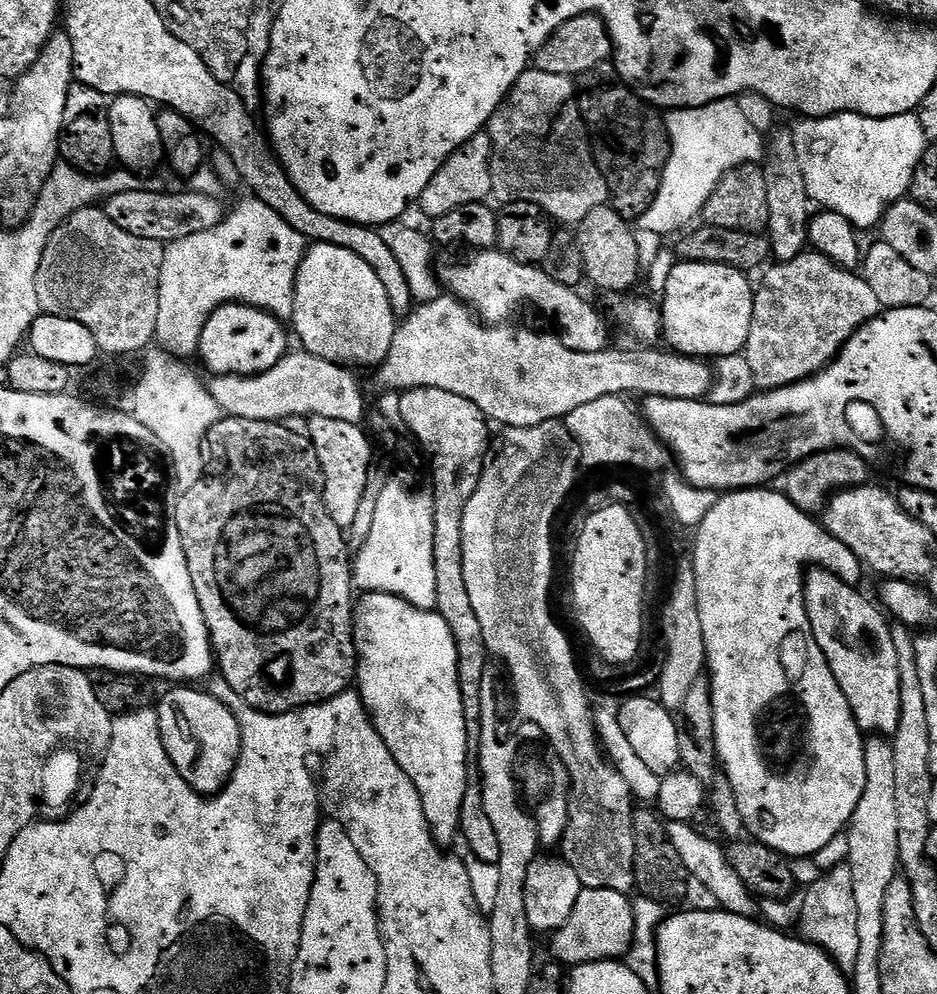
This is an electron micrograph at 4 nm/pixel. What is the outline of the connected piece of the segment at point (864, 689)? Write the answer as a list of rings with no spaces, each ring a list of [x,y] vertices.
[[[825,568],[807,569],[804,601],[812,637],[818,642],[842,694],[846,694],[846,702],[850,702],[860,731],[888,738],[898,730],[900,717],[898,650],[894,650],[894,638],[885,613],[860,592],[859,587],[847,585]]]

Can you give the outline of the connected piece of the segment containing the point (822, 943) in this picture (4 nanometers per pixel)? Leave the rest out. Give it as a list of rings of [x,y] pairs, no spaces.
[[[847,863],[821,874],[818,882],[802,892],[802,914],[798,932],[810,944],[817,944],[841,972],[850,974],[858,962],[858,905],[854,902],[854,874]]]

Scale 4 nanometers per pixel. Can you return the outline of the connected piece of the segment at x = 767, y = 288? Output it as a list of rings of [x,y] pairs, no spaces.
[[[805,250],[793,260],[773,263],[764,274],[764,281],[758,284],[752,297],[750,334],[742,353],[750,362],[750,370],[754,370],[754,382],[760,390],[785,388],[821,372],[835,360],[844,341],[882,311],[878,297],[874,290],[870,290],[863,275],[847,268],[839,268],[837,264],[830,262],[830,258],[815,250]]]

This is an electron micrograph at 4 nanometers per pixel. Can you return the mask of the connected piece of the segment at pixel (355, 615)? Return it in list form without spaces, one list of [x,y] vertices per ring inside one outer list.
[[[365,592],[355,601],[352,609],[352,637],[356,643],[357,658],[354,684],[359,691],[360,700],[368,712],[368,717],[372,719],[373,726],[378,730],[382,742],[386,742],[386,750],[390,750],[390,754],[394,754],[394,762],[398,762],[398,766],[402,766],[402,770],[406,770],[406,778],[410,778],[410,782],[414,782],[414,786],[418,790],[418,798],[422,798],[422,814],[426,814],[426,822],[432,832],[432,837],[441,848],[451,849],[452,839],[457,839],[460,836],[462,798],[466,798],[470,771],[470,765],[468,765],[470,741],[462,706],[462,690],[458,682],[458,650],[454,642],[454,634],[450,634],[450,626],[446,626],[446,618],[442,618],[435,610],[419,608],[389,592]]]

